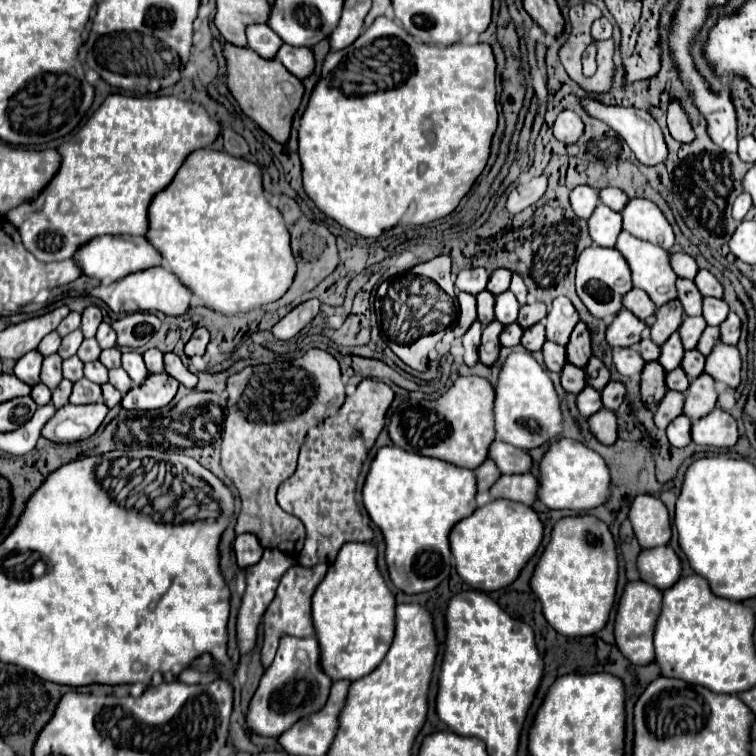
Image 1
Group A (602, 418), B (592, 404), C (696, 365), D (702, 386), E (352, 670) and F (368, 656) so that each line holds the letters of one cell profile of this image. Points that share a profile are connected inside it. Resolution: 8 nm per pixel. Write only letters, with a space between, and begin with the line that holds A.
A
B
C
D
E F

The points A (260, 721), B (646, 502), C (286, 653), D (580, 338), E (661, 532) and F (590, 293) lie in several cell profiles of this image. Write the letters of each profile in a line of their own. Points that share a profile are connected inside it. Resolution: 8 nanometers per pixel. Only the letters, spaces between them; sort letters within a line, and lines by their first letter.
A C
B E
D
F

